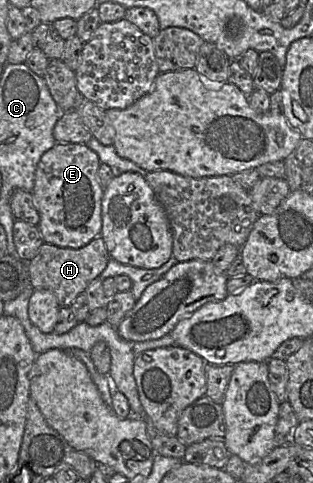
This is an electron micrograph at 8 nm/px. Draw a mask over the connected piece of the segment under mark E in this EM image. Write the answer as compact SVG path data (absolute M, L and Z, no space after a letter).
M56 143L42 155L35 172L33 197L44 242L79 249L101 235L104 187L98 176L100 165L98 154L84 143Z

